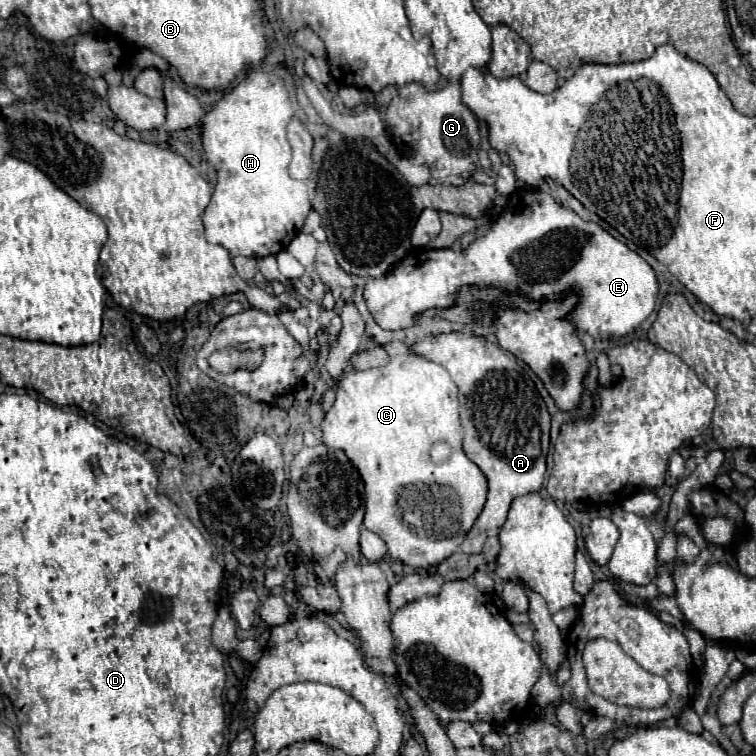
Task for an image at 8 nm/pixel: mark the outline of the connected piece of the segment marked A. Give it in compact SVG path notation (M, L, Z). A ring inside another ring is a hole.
M451 332L417 340L411 346L415 356L427 358L443 366L459 390L459 418L463 426L463 452L477 464L487 480L487 500L473 528L467 532L461 550L467 554L479 552L487 532L505 522L511 500L537 492L545 478L543 430L549 414L545 402L517 358L497 344L473 332Z

